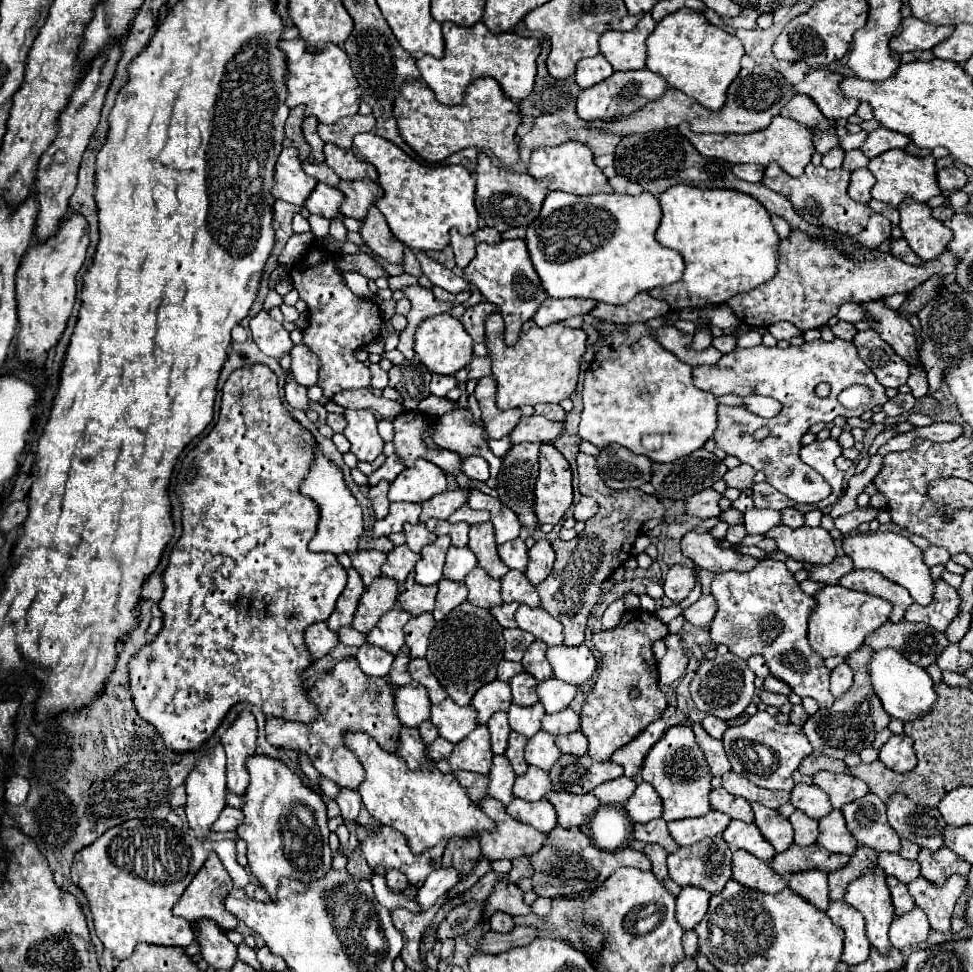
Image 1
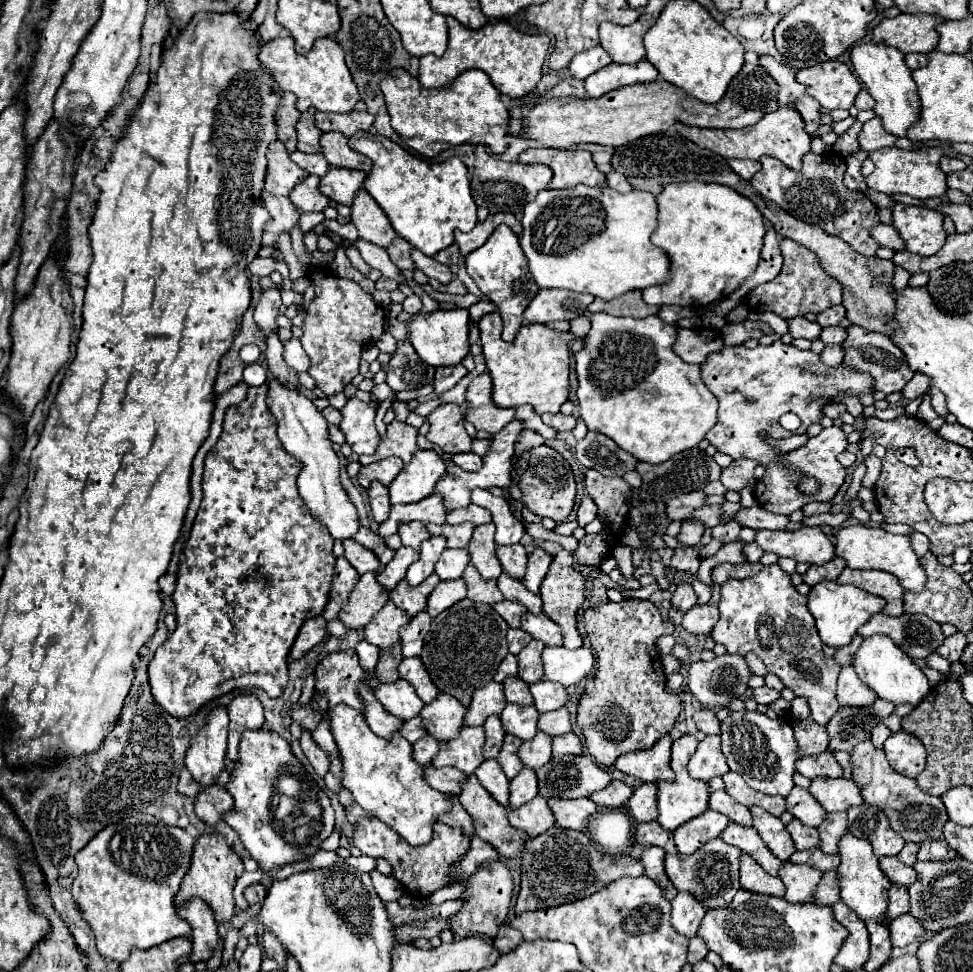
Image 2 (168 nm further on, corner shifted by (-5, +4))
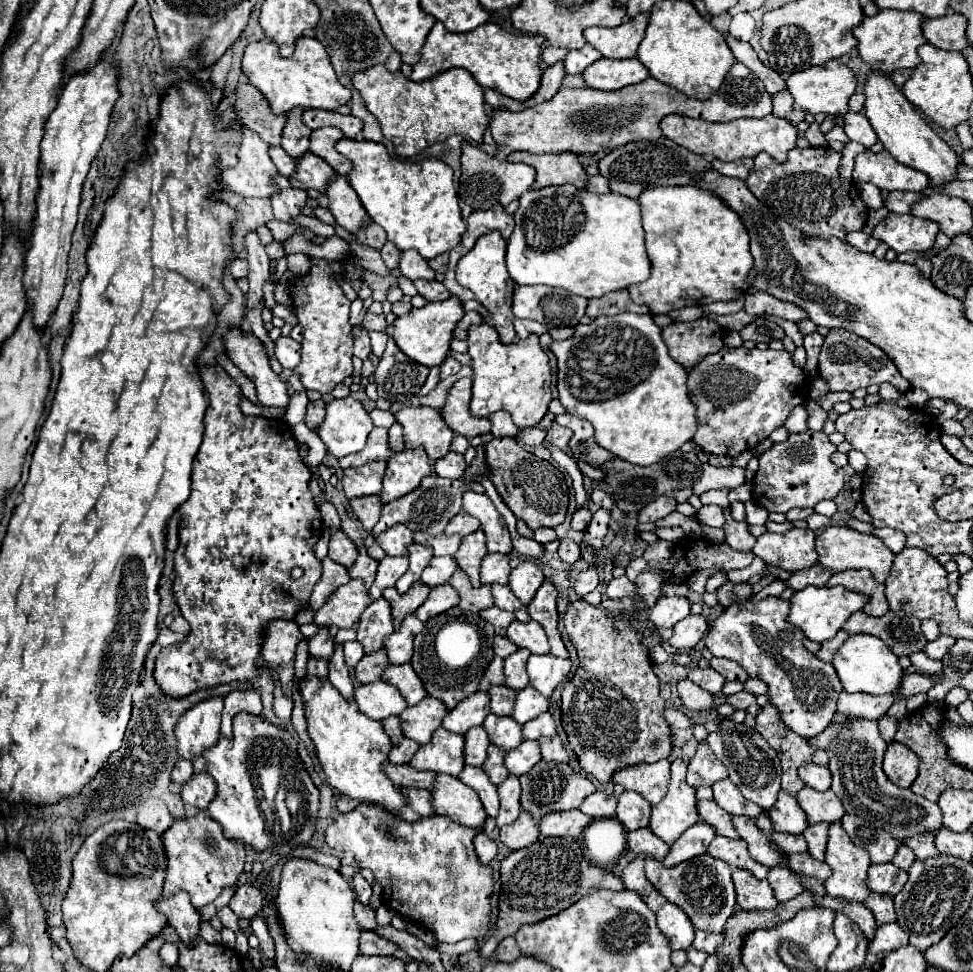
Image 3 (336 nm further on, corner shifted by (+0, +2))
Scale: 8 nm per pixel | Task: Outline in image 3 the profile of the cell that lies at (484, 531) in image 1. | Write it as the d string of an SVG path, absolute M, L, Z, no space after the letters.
M477 530L475 534L469 534L461 540L461 546L453 556L457 566L469 576L473 586L481 584L479 582L479 566L481 566L481 560L483 560L485 554L487 554L485 534L481 530Z

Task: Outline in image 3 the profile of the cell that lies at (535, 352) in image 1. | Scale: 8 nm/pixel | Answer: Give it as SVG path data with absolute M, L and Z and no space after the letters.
M489 324L471 326L467 330L467 344L473 368L473 390L469 412L473 416L485 418L497 410L505 410L511 414L515 426L519 430L533 428L547 414L547 406L551 402L551 368L545 350L539 346L539 336L531 334L525 340L515 344L501 344L497 338L497 330Z

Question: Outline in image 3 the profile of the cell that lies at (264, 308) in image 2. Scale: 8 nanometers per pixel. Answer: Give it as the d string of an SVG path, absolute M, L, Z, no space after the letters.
M249 232L245 236L245 250L247 250L247 262L249 262L249 292L245 296L247 308L257 306L263 300L263 282L269 276L269 258L263 250L263 244L257 236L257 232Z

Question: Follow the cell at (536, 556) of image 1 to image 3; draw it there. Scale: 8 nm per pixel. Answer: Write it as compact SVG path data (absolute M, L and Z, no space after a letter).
M521 562L509 576L509 588L513 590L513 594L527 606L537 588L543 584L545 576L543 576L543 570L535 564L535 562Z

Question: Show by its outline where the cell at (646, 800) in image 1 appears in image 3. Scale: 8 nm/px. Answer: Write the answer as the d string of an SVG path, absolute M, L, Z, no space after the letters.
M621 792L617 796L617 814L615 818L623 824L625 830L639 830L649 826L649 812L651 806L645 802L637 792Z

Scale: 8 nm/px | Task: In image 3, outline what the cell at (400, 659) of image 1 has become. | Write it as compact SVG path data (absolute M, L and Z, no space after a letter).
M385 648L373 652L373 654L367 654L359 660L359 664L353 668L353 674L355 674L355 680L359 684L369 684L369 682L375 682L379 680L381 672L385 670L385 666L389 664L387 660L387 652Z

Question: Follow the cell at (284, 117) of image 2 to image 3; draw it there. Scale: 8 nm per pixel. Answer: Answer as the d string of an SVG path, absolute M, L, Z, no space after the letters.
M239 84L235 90L235 104L233 104L241 124L261 136L267 144L281 142L281 130L285 124L285 116L275 116L259 90L251 84Z

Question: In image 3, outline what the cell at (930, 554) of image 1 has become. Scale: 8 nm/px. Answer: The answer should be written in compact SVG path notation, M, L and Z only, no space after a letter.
M875 528L871 534L877 536L877 538L881 538L885 542L885 546L889 550L893 550L893 554L899 554L905 548L905 534L897 532L897 530L891 530L891 528Z

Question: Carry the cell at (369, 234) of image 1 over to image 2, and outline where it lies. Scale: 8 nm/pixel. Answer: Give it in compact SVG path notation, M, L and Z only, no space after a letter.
M360 190L354 198L352 222L356 224L360 238L380 248L388 248L396 238L396 232L392 232L392 224L388 224L388 216L384 216L384 212L376 208L376 202L364 190Z

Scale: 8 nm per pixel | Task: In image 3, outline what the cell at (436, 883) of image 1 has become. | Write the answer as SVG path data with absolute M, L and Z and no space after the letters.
M477 834L475 852L477 852L477 856L479 856L479 860L483 864L489 864L495 858L495 854L497 854L497 844L493 840L489 840L485 834Z

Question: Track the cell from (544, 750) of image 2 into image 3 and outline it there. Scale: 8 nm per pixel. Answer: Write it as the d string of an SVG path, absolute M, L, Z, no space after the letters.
M529 740L521 742L517 748L513 748L505 754L505 766L515 776L529 772L539 760L541 760L539 742L529 742Z

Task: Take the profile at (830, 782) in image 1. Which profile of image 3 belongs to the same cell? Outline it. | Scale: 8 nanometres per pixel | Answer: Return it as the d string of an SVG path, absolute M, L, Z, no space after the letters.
M805 786L803 790L799 790L795 794L795 798L797 798L799 806L803 808L803 812L807 814L809 824L835 822L835 820L841 820L841 816L845 814L843 804L831 790L817 792L817 790Z

